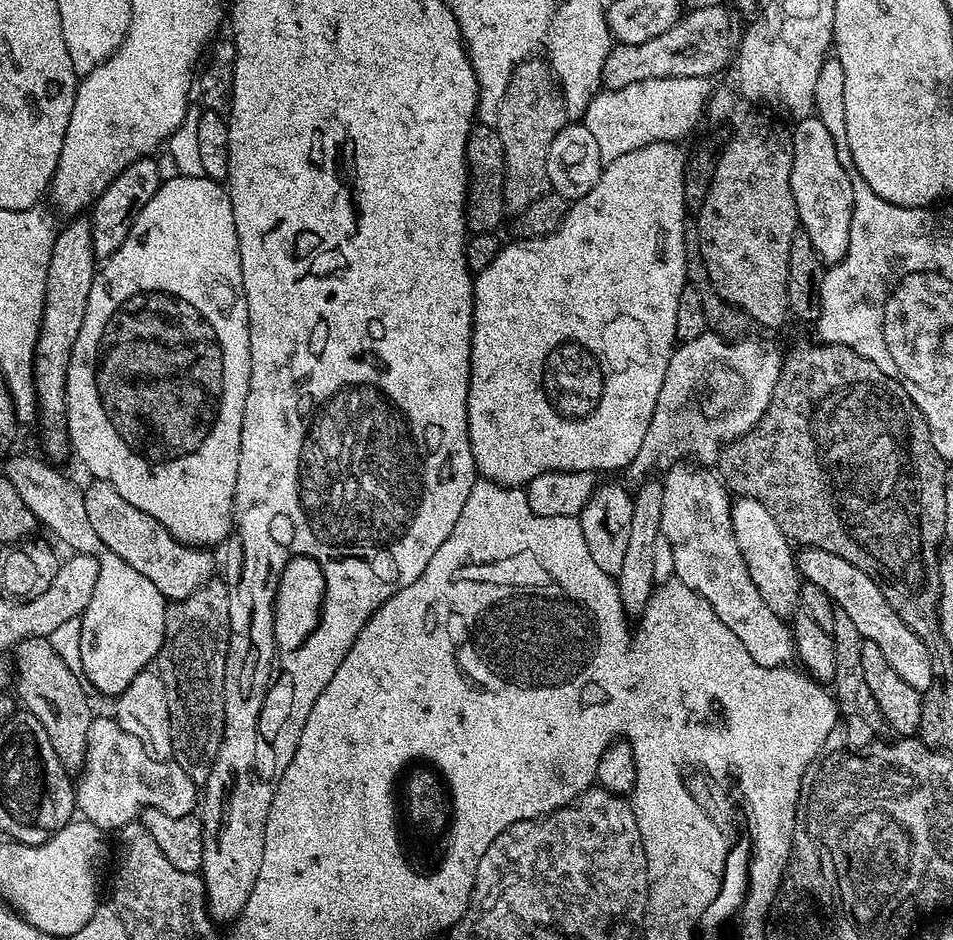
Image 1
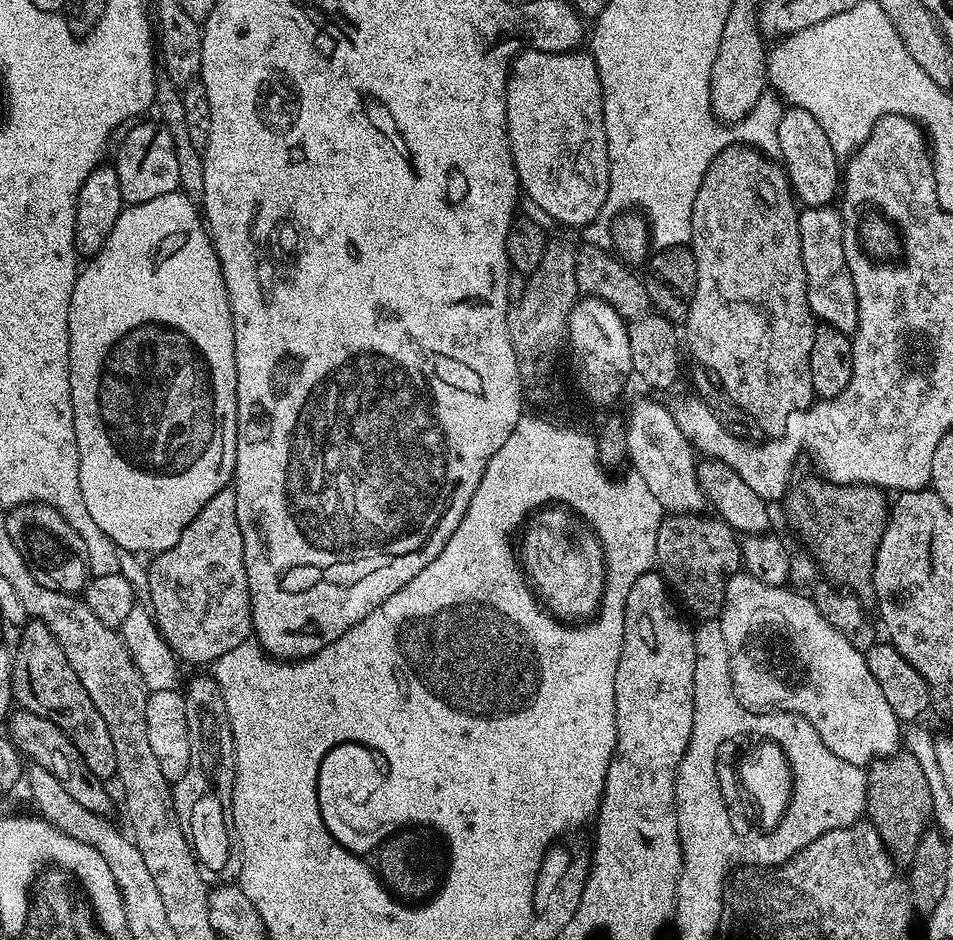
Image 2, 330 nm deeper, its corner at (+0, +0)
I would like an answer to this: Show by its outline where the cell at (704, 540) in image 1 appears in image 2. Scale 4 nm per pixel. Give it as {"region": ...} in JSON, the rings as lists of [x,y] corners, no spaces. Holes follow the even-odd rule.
{"region":[[[743,570],[728,579],[724,609],[718,619],[730,650],[732,683],[740,703],[753,710],[777,708],[782,712],[797,712],[818,730],[827,748],[851,764],[868,766],[893,755],[902,744],[902,724],[894,710],[890,710],[890,702],[886,702],[886,694],[882,694],[880,680],[869,668],[865,653],[854,650],[854,646],[818,614],[811,595],[799,596],[790,589],[766,586],[766,582],[758,582],[758,578]]]}

